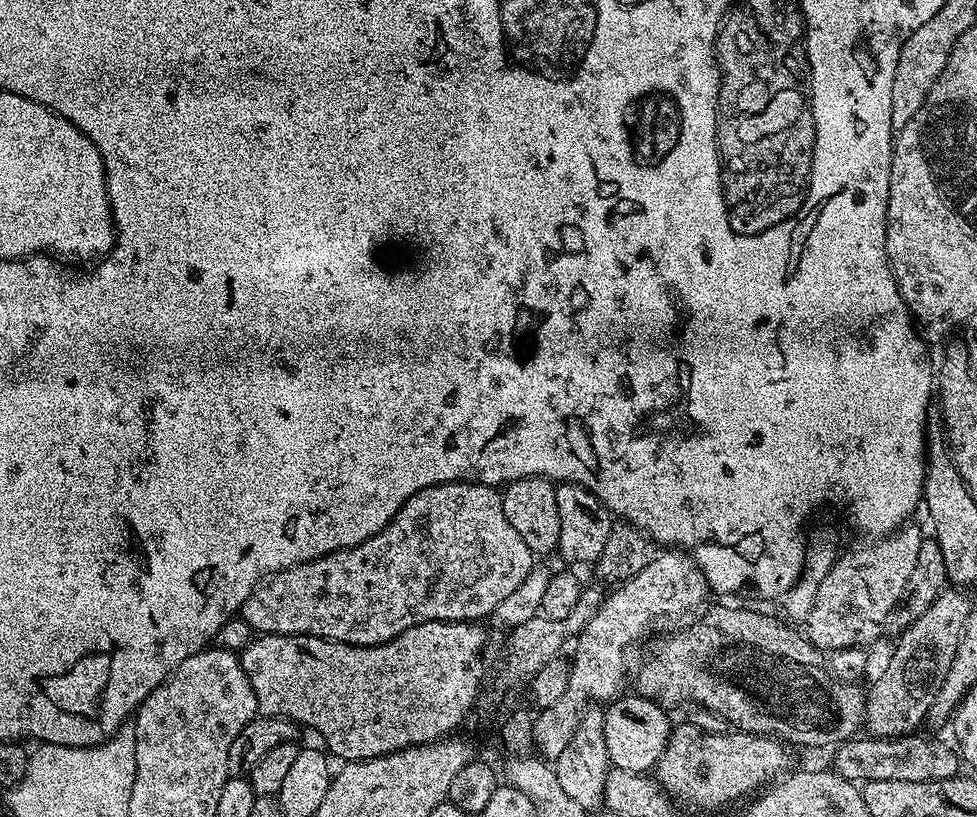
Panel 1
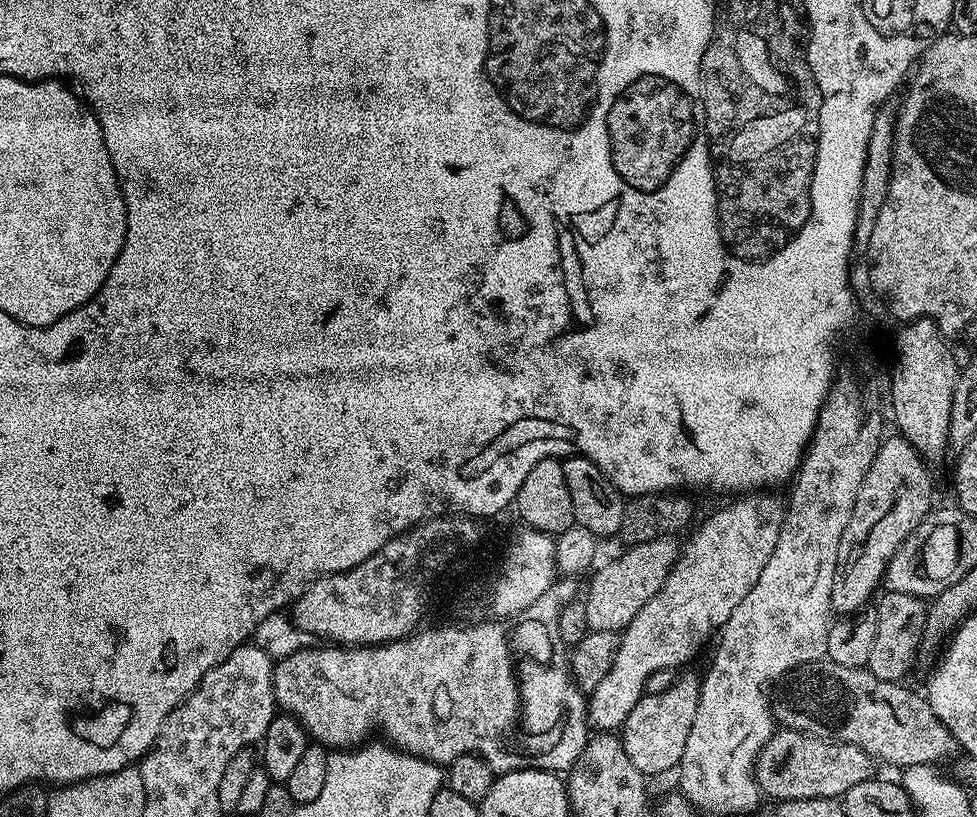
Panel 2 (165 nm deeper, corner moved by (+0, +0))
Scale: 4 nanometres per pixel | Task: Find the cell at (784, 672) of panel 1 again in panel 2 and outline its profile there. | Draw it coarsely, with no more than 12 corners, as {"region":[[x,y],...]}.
{"region":[[830,659],[771,697],[781,729],[900,770],[959,755],[921,693]]}

